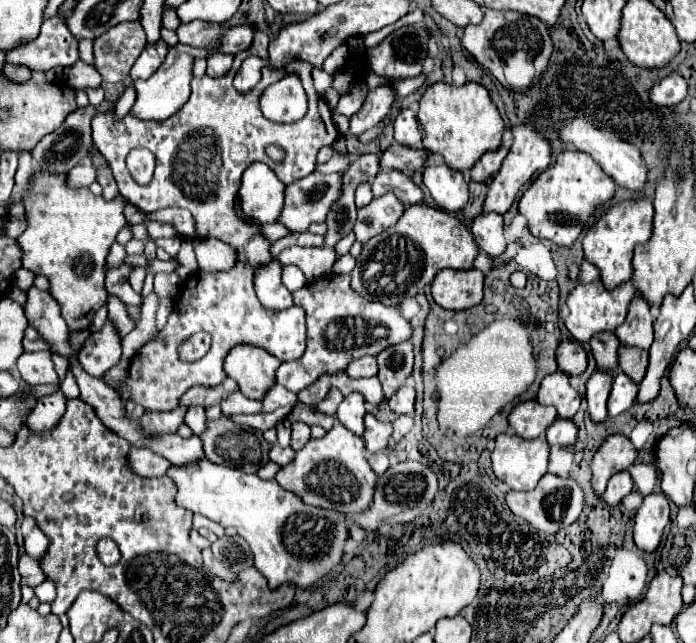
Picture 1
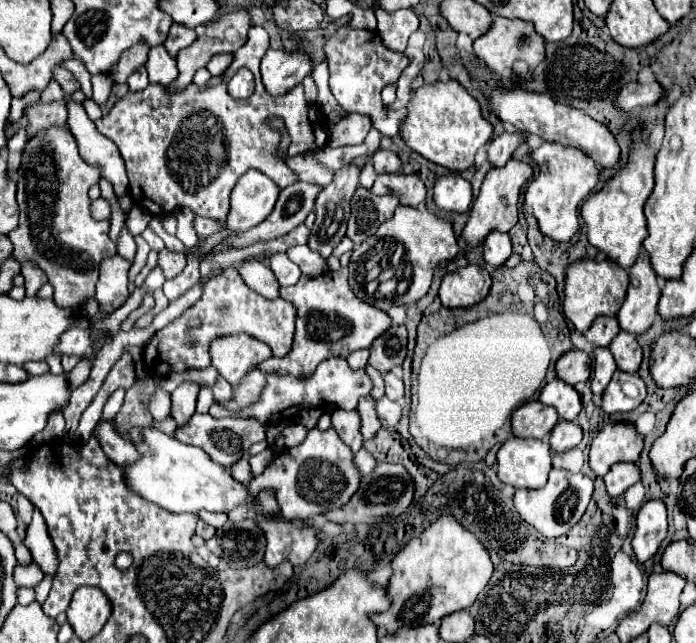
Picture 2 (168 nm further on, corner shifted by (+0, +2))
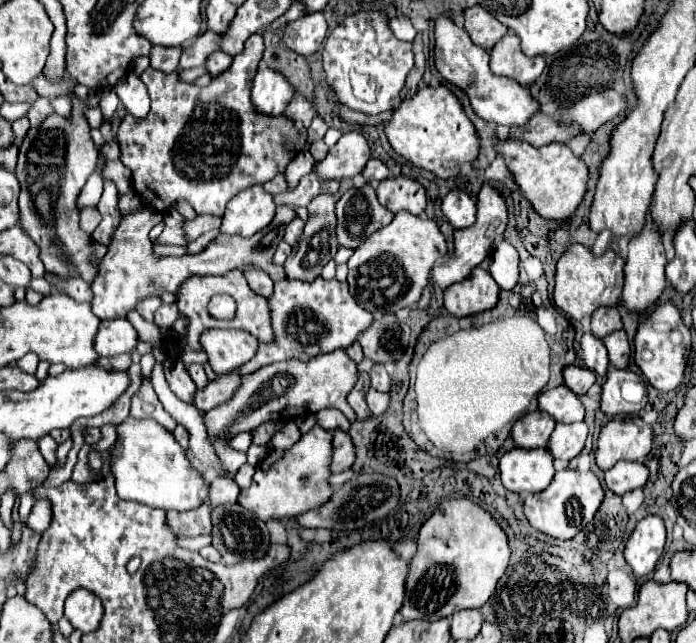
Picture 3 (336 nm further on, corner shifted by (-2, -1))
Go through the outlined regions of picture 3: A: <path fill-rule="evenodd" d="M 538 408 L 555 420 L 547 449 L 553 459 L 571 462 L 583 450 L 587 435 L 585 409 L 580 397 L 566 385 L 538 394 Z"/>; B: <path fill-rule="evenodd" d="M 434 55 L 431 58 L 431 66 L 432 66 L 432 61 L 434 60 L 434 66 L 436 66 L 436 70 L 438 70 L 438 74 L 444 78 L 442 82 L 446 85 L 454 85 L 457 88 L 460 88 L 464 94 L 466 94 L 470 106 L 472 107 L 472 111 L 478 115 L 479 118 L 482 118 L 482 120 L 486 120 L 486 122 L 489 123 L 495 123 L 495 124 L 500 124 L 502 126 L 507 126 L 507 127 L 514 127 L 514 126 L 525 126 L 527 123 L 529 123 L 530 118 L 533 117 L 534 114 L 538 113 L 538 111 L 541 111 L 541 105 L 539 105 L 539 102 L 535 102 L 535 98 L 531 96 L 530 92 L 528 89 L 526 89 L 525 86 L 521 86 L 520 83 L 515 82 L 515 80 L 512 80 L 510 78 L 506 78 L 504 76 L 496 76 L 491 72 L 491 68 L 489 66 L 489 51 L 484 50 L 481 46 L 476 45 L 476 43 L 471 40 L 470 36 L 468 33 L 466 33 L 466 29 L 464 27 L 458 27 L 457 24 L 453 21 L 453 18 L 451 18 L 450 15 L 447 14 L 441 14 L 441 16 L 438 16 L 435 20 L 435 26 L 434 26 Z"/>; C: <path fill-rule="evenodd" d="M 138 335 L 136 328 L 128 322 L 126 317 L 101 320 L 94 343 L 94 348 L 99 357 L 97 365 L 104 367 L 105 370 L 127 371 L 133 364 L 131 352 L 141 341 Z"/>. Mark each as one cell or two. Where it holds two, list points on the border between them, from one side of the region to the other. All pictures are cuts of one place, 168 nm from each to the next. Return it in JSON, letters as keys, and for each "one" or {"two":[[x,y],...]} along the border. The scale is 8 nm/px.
{"A":{"two":[[584,421],[569,423],[555,423]]},"B":"one","C":{"two":[[130,353],[125,352],[113,356],[99,357]]}}

